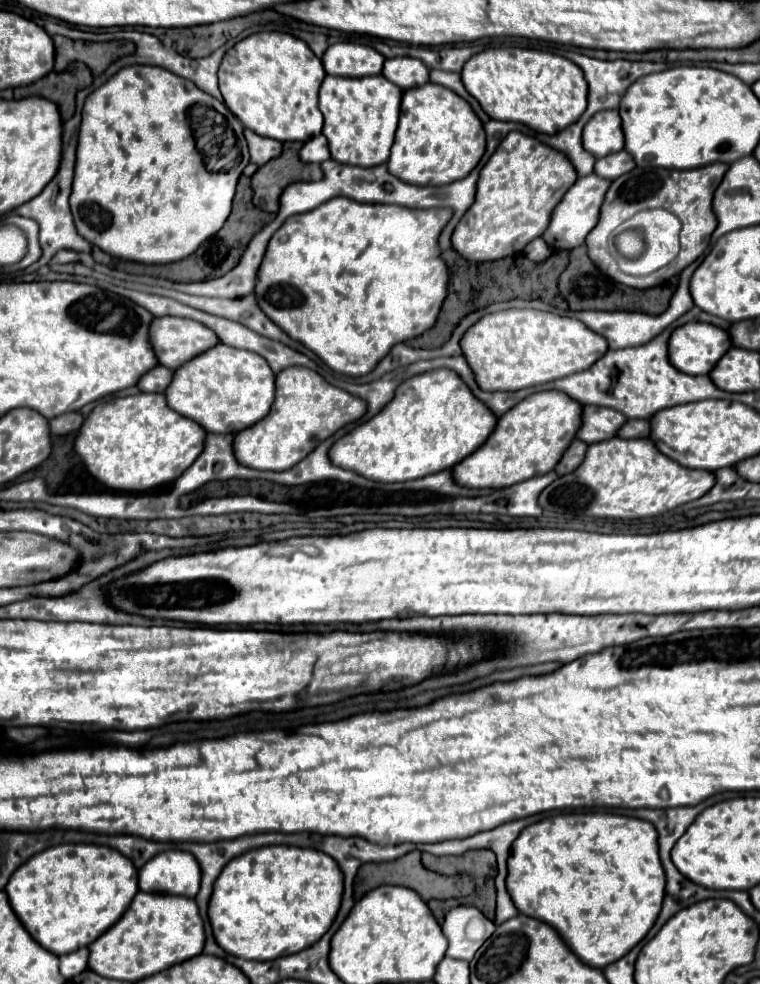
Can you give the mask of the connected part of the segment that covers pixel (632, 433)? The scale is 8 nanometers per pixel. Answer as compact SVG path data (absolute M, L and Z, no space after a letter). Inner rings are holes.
M628 420L618 432L620 438L644 438L648 434L650 434L650 422L648 420Z

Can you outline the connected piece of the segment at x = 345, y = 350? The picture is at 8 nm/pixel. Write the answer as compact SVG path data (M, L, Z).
M342 196L328 200L328 202L316 206L310 212L296 214L280 226L280 230L272 236L272 240L268 244L264 262L260 266L256 290L254 290L258 304L272 322L276 322L294 340L298 340L306 348L310 348L332 370L336 370L340 374L348 374L348 376L364 376L364 374L368 374L376 368L376 364L390 352L390 348L394 344L416 338L416 336L424 334L426 330L430 330L434 326L438 312L442 308L442 302L448 294L448 268L446 268L446 262L440 256L438 236L444 230L444 226L448 224L450 218L452 218L452 210L448 210L448 208L418 210L418 208L406 208L406 206L396 206L396 204L358 204L356 200L348 200L348 198L342 198Z

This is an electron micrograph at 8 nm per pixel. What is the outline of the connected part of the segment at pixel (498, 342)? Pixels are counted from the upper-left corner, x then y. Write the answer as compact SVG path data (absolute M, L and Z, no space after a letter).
M502 310L494 314L482 316L462 338L462 352L474 370L476 382L482 390L522 390L538 384L552 382L556 378L564 378L582 370L588 370L600 356L606 354L608 342L604 336L592 332L586 324L576 318L558 316L542 310Z

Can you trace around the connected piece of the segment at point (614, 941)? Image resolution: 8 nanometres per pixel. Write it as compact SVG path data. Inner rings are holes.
M608 812L558 814L526 826L512 844L508 858L508 892L516 908L538 918L560 934L568 948L588 966L604 968L628 954L654 926L662 900L666 876L658 856L656 828L638 818Z

